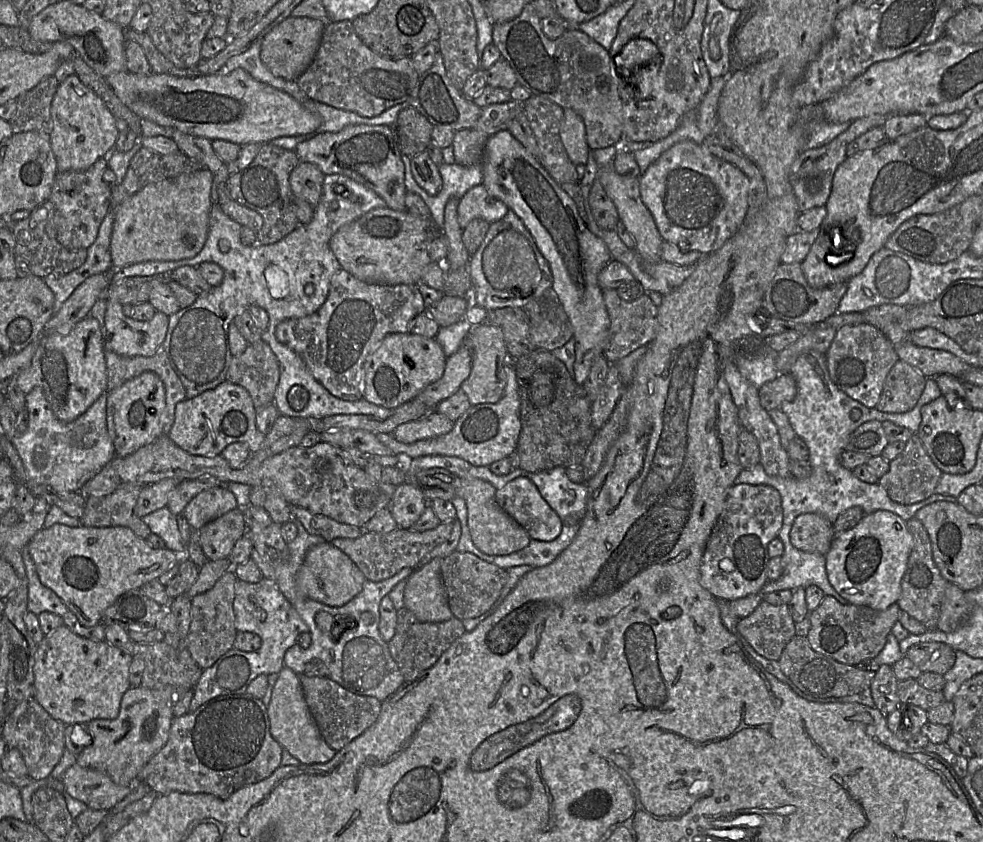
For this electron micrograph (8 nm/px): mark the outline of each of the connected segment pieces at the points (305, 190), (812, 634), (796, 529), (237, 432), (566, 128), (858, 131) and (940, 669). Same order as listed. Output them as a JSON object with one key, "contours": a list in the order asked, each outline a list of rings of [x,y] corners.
{"contours":[[[[301,162],[290,174],[290,186],[294,196],[315,207],[321,197],[325,174],[309,162]]],[[[825,594],[819,606],[808,614],[811,627],[806,638],[814,651],[844,664],[857,665],[881,652],[899,614],[897,603],[885,610],[876,610],[863,605],[842,604]]],[[[817,513],[799,515],[792,525],[790,541],[798,550],[826,555],[836,536],[833,524]]],[[[224,381],[214,389],[178,402],[168,437],[192,455],[214,457],[235,442],[246,443],[250,452],[255,453],[262,446],[265,435],[257,429],[256,410],[248,391],[239,385]]],[[[563,108],[559,134],[572,163],[586,165],[590,147],[586,139],[585,124],[583,119],[571,108]]],[[[875,114],[851,123],[850,127],[833,141],[821,147],[803,151],[793,162],[789,171],[789,182],[793,188],[800,212],[825,206],[832,190],[832,182],[838,167],[845,161],[848,145],[873,127],[882,127],[888,116]]],[[[923,642],[911,646],[905,654],[923,673],[944,675],[955,664],[956,651],[941,642]]]]}

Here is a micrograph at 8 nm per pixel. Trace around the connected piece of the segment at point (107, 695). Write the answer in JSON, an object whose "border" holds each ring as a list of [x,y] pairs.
{"border":[[[61,625],[52,633],[45,635],[38,644],[34,664],[34,698],[55,720],[65,725],[89,723],[95,719],[116,719],[125,692],[131,687],[129,681],[130,665],[133,657],[106,640],[94,641],[72,632]]]}

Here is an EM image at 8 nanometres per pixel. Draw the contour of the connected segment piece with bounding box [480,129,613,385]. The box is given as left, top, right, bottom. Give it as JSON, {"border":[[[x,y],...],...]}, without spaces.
{"border":[[[506,129],[491,135],[484,148],[480,163],[483,172],[482,184],[488,193],[505,203],[521,219],[532,235],[537,248],[549,264],[552,274],[552,289],[567,314],[575,340],[574,379],[583,385],[589,376],[595,358],[604,354],[607,346],[610,318],[604,302],[603,289],[598,284],[598,274],[613,260],[605,241],[589,230],[578,213],[575,202],[549,175],[538,159]]]}

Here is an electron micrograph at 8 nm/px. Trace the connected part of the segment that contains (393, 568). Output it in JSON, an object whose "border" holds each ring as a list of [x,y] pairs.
{"border":[[[442,522],[436,528],[423,532],[411,531],[410,529],[403,528],[397,528],[389,533],[375,533],[364,530],[364,532],[356,539],[336,538],[330,543],[344,552],[352,560],[367,580],[380,582],[393,577],[404,568],[414,568],[424,556],[436,546],[447,540],[451,530],[452,522]]]}

